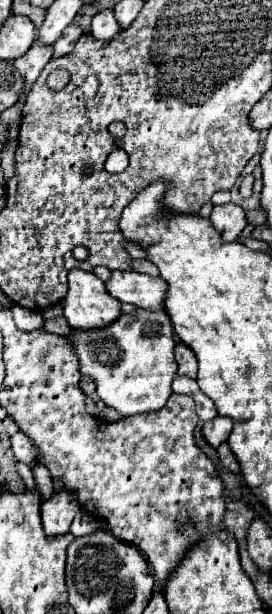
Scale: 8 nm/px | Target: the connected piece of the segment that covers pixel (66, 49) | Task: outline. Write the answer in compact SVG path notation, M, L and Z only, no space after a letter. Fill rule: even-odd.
M72 22L72 26L66 26L66 30L60 34L58 42L54 42L54 58L56 56L66 56L72 52L74 44L78 42L78 38L84 34L84 30Z

